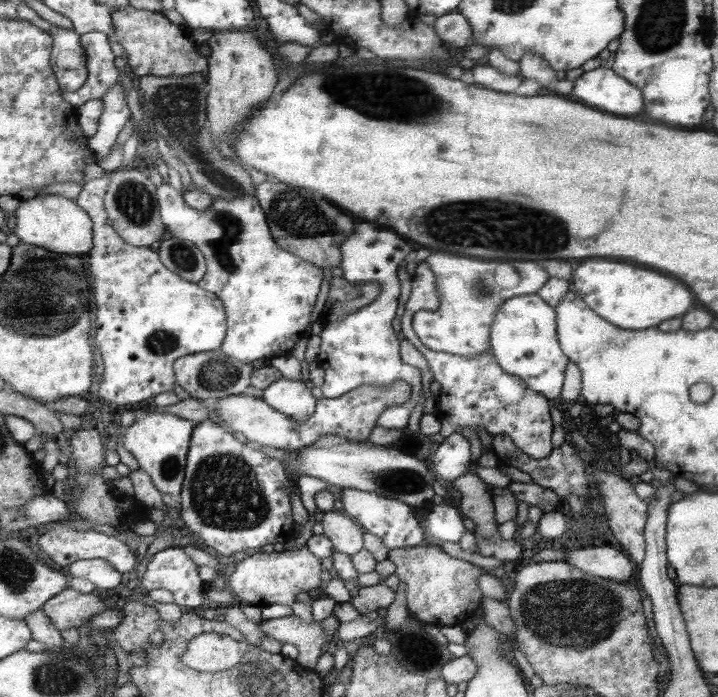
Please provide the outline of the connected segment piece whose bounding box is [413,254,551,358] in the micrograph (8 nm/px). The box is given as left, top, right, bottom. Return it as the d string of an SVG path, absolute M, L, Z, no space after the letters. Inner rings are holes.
M431 254L427 258L427 264L435 272L437 280L437 290L439 290L439 310L435 312L417 312L413 318L413 330L417 338L431 350L437 352L447 352L455 356L475 356L479 352L489 350L489 340L491 340L491 326L495 320L495 310L509 298L515 298L519 294L537 294L547 280L551 278L541 264L533 262L513 262L517 272L519 272L519 284L515 288L499 288L495 284L495 264L481 262L473 258L461 258L461 256L447 256L447 254Z

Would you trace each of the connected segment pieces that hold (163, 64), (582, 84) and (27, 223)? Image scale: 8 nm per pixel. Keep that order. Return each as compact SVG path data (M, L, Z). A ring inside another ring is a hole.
M117 8L111 14L115 22L115 40L125 48L125 56L129 60L127 68L135 80L143 76L189 76L189 74L207 74L209 78L209 58L199 54L199 48L193 46L189 34L181 30L181 26L173 26L161 12L149 12L141 8Z
M607 68L583 72L573 82L571 96L577 98L577 104L583 102L609 114L639 114L645 110L643 92Z
M29 194L21 198L21 204L13 216L15 232L27 244L61 254L91 254L95 248L95 222L91 214L77 204L77 200L69 200L59 194Z

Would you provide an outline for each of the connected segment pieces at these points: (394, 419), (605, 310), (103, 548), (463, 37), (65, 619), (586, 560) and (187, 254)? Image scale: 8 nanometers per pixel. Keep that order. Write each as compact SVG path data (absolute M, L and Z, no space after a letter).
M359 222L357 224L357 234L353 234L345 244L343 244L343 276L349 282L355 284L379 284L381 292L379 298L365 306L363 310L347 316L345 320L331 322L329 326L323 328L321 332L321 350L317 354L317 362L325 370L325 384L321 386L321 396L325 398L341 398L345 394L351 394L353 390L361 386L383 386L383 384L393 384L397 380L403 380L411 386L413 396L407 398L407 402L399 406L387 408L379 416L379 428L389 428L389 430L403 430L407 426L407 420L417 406L421 394L423 394L423 384L421 384L421 372L409 364L401 362L399 354L399 342L397 334L391 326L391 320L395 318L397 310L397 296L399 296L399 280L397 280L397 270L403 264L403 258L409 256L411 246L405 244L401 238L397 238L391 232L383 232L383 228L377 228L371 222Z
M587 260L579 264L573 270L569 284L579 300L587 304L587 308L591 308L599 318L615 324L621 330L645 330L657 326L663 320L681 316L691 304L691 294L675 280L649 270L633 268L629 264L607 260Z
M57 522L47 532L41 532L39 544L41 544L41 550L53 560L53 564L57 564L61 568L71 566L75 562L83 562L83 560L103 560L103 562L109 562L119 574L127 574L127 572L135 570L137 562L139 562L137 554L135 554L135 546L131 546L129 542L119 538L117 534L107 536L103 532L97 532L97 530L77 530L77 528L63 524L63 522Z
M459 10L439 16L435 20L435 32L439 32L439 40L445 42L447 48L465 48L475 36L475 32L471 32L471 24Z
M65 590L51 602L43 606L43 610L53 618L59 630L67 630L71 626L83 626L89 618L105 612L105 604L95 594L81 594L79 590Z
M585 546L583 550L571 550L567 552L567 564L589 576L621 584L625 584L625 580L629 580L629 576L633 574L629 558L609 546Z
M167 236L161 242L159 254L161 254L163 264L167 268L181 274L189 282L201 284L201 280L209 272L209 262L207 262L205 254L199 250L199 246L195 242L175 238L175 236Z

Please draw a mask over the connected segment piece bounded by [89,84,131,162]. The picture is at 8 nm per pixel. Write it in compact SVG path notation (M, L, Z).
M117 84L107 92L103 98L105 102L105 114L101 116L101 128L95 136L89 136L91 154L97 162L105 162L107 156L111 156L119 134L123 132L125 124L131 120L131 110L127 106L127 92L123 84Z

